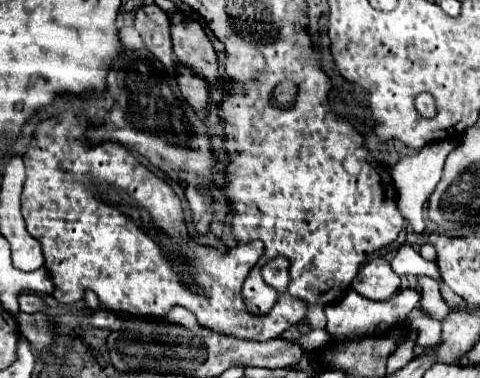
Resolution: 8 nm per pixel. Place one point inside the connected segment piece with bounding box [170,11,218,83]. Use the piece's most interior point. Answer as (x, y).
(191, 46)

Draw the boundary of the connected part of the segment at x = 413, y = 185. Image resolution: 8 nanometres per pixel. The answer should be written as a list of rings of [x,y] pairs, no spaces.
[[[454,141],[430,143],[430,145],[426,145],[420,153],[410,155],[410,157],[402,157],[402,159],[390,169],[390,171],[392,171],[394,185],[396,185],[396,191],[398,191],[398,207],[400,207],[402,215],[404,215],[404,219],[410,223],[410,227],[412,227],[414,233],[424,233],[424,217],[422,217],[424,203],[426,203],[426,199],[432,195],[436,183],[440,181],[444,161],[446,161],[448,153],[450,153],[454,147],[456,147]]]

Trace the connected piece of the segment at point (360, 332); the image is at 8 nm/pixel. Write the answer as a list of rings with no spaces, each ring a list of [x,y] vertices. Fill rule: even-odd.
[[[348,289],[346,297],[336,307],[334,305],[326,307],[326,317],[328,317],[326,329],[332,335],[332,339],[336,339],[336,341],[368,337],[368,335],[374,333],[378,323],[388,323],[388,325],[402,323],[408,317],[408,313],[418,305],[418,301],[420,301],[420,293],[416,289],[402,289],[400,293],[390,297],[388,301],[378,301],[378,303],[370,301],[370,299],[364,299],[354,289]]]

